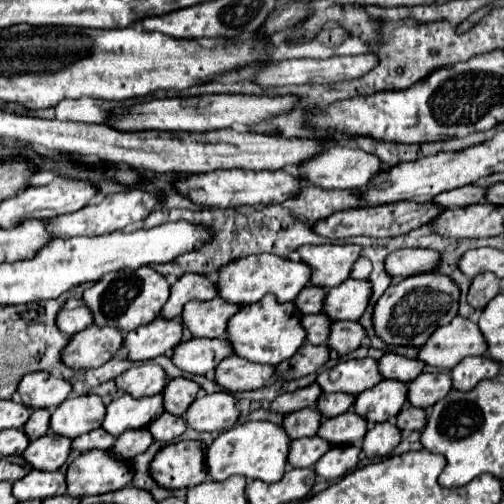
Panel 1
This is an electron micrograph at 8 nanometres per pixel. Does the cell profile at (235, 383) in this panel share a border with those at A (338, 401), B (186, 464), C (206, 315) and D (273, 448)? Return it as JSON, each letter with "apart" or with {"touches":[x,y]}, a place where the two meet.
{"A":"apart","B":"apart","C":"apart","D":"apart"}

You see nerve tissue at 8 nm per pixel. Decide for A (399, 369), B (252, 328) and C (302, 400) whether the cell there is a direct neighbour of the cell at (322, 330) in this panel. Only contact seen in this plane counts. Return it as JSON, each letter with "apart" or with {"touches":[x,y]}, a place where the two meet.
{"A":"apart","B":{"touches":[304,328]},"C":"apart"}

